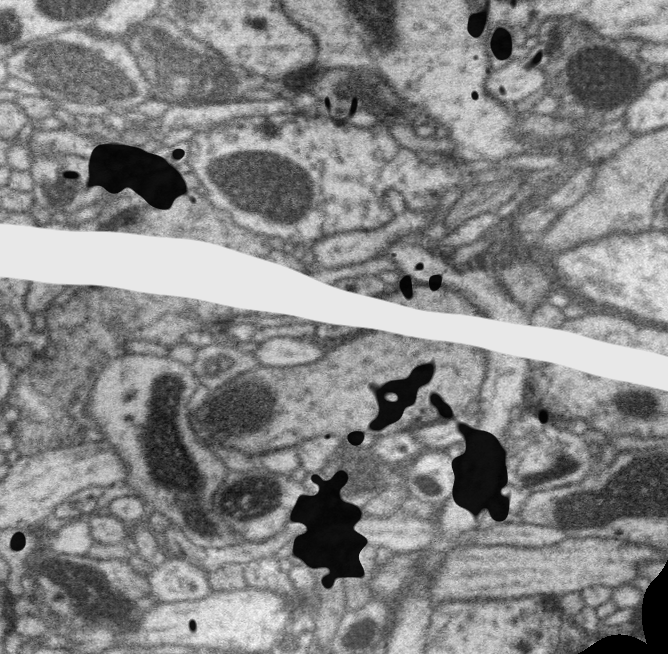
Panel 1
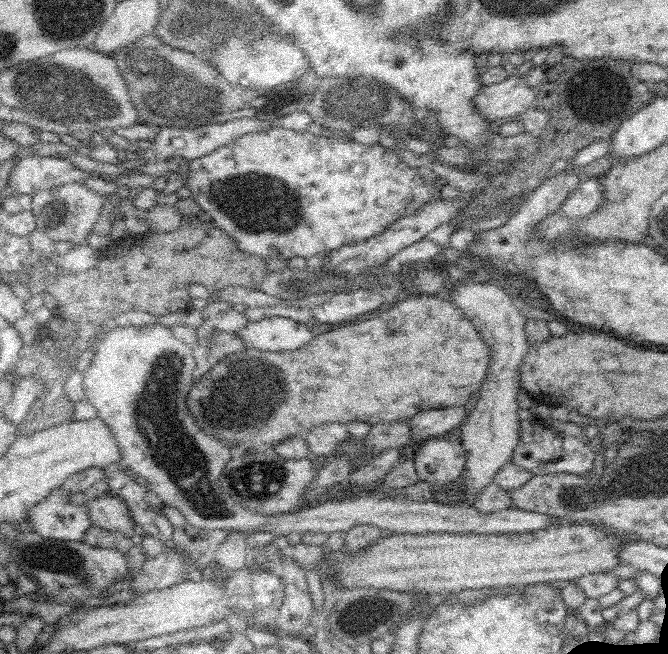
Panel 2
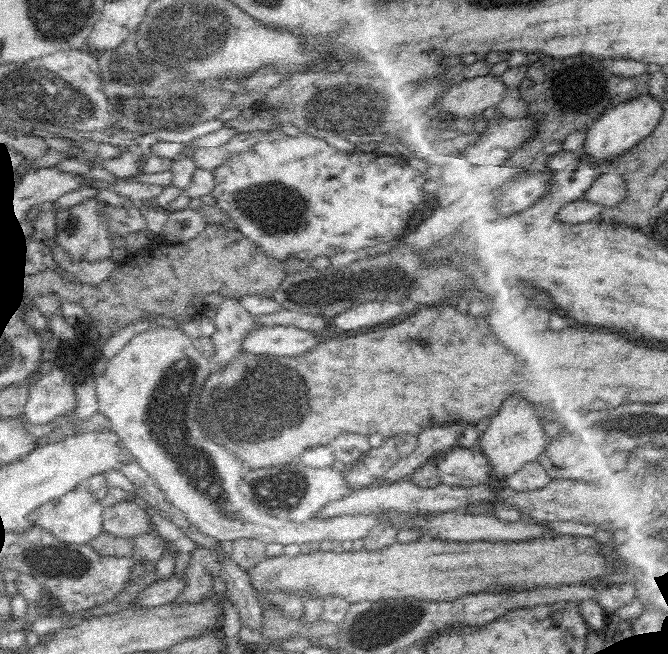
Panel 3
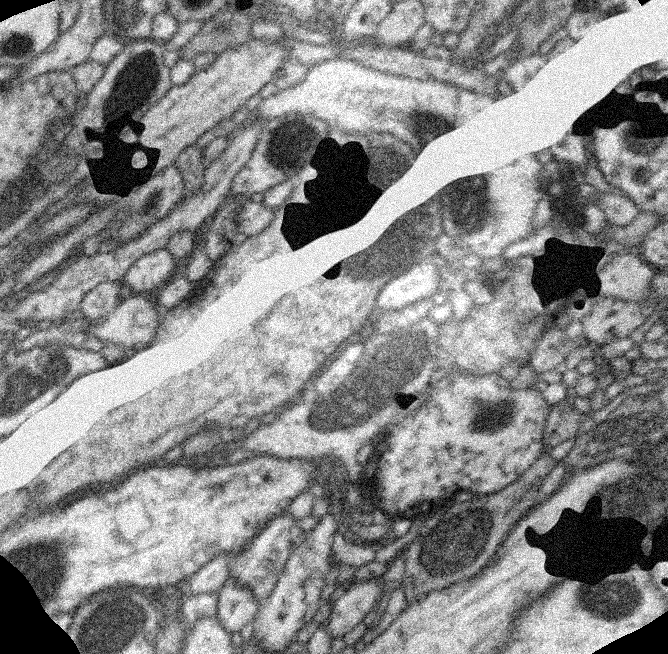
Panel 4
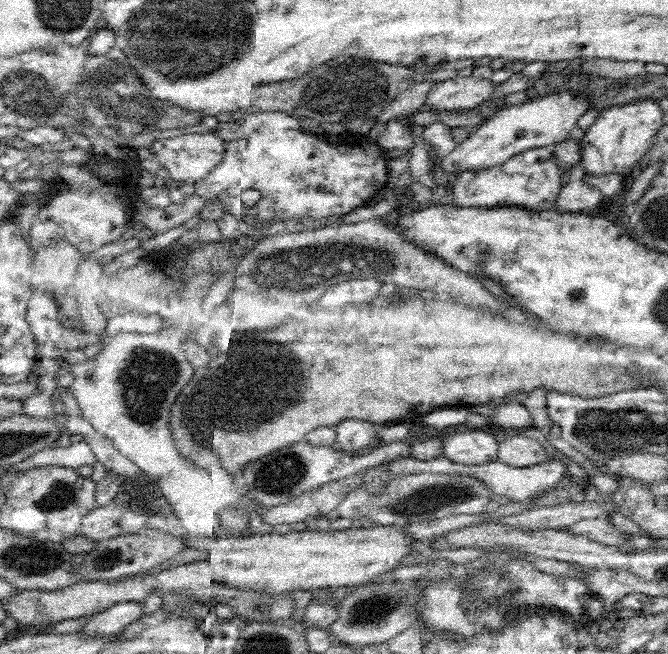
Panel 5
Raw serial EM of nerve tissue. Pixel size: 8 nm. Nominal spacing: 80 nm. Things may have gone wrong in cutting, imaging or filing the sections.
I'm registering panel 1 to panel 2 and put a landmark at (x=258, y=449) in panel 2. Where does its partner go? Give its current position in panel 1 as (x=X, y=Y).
(x=256, y=464)

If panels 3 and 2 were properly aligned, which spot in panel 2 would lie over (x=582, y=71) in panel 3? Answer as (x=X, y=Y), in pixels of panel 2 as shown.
(x=600, y=79)

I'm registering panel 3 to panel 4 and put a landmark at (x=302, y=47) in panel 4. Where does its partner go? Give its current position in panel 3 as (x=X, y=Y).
(x=219, y=561)

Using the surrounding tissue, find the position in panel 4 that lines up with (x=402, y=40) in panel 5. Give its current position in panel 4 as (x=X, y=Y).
(x=438, y=612)

